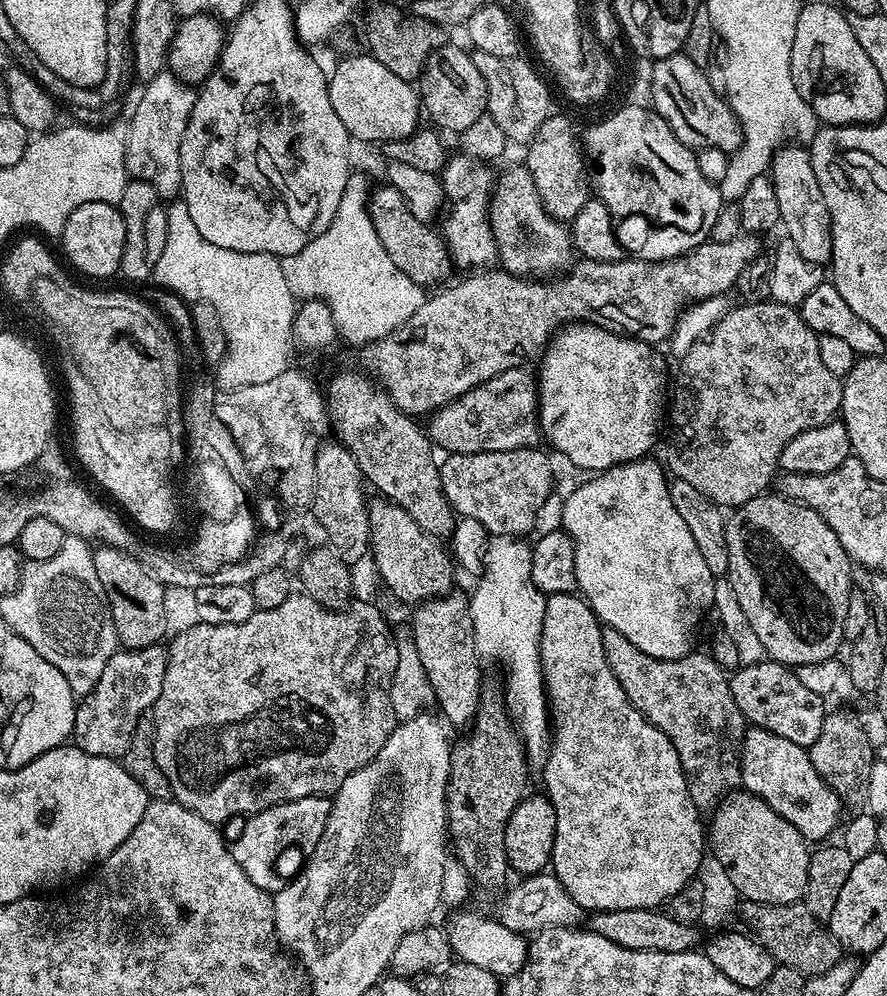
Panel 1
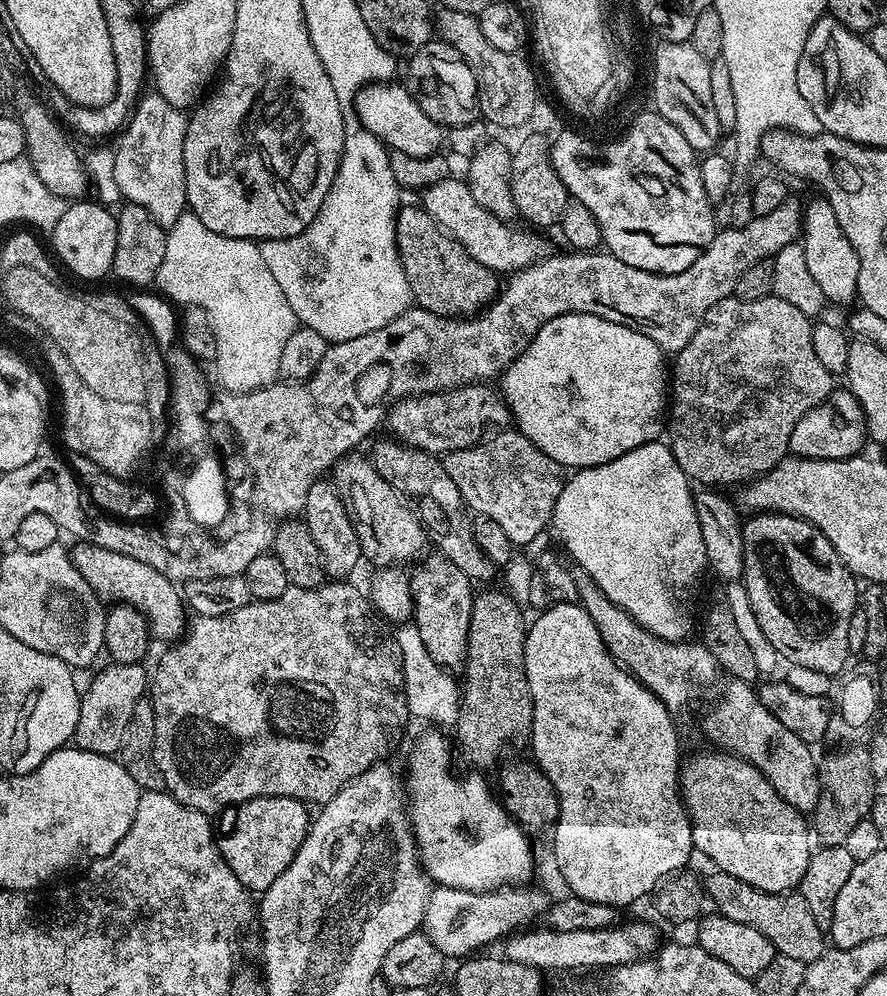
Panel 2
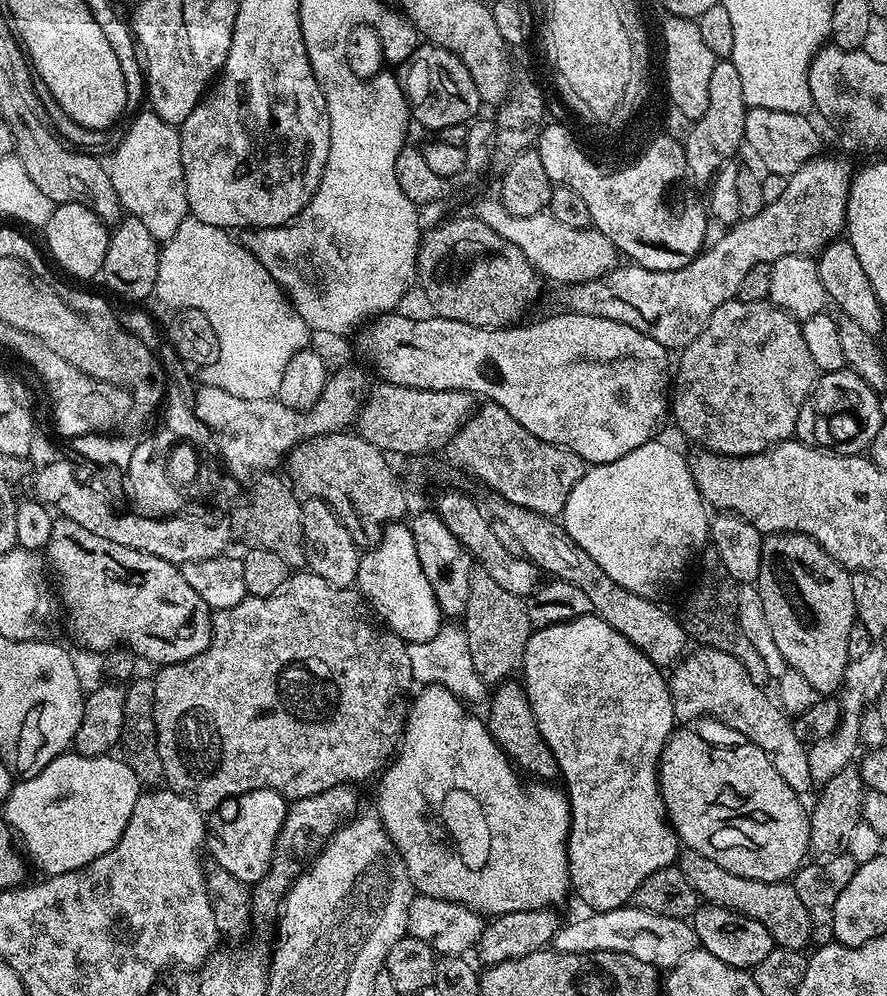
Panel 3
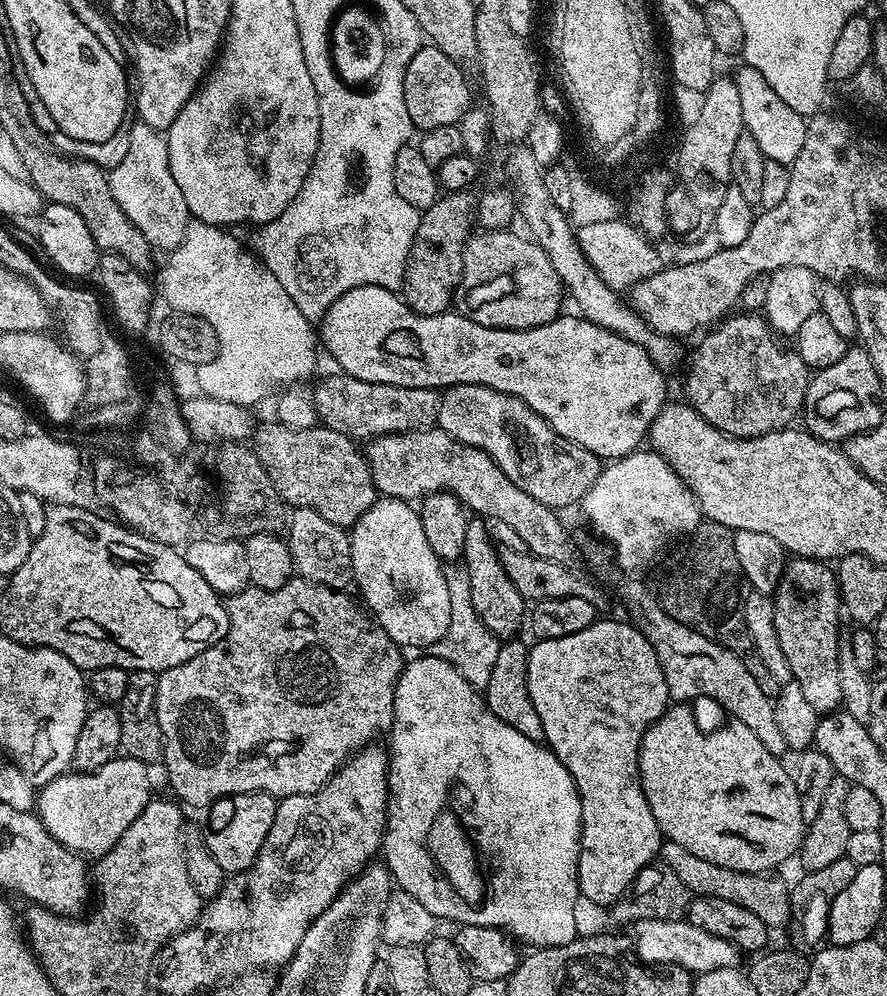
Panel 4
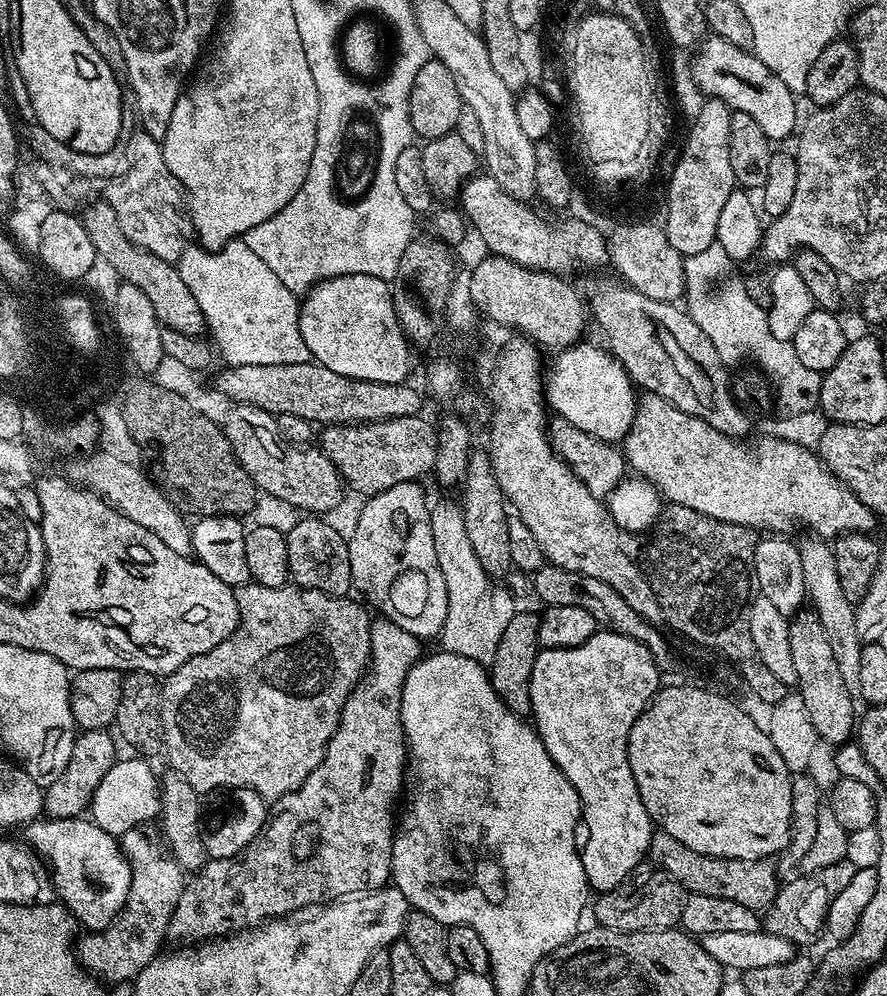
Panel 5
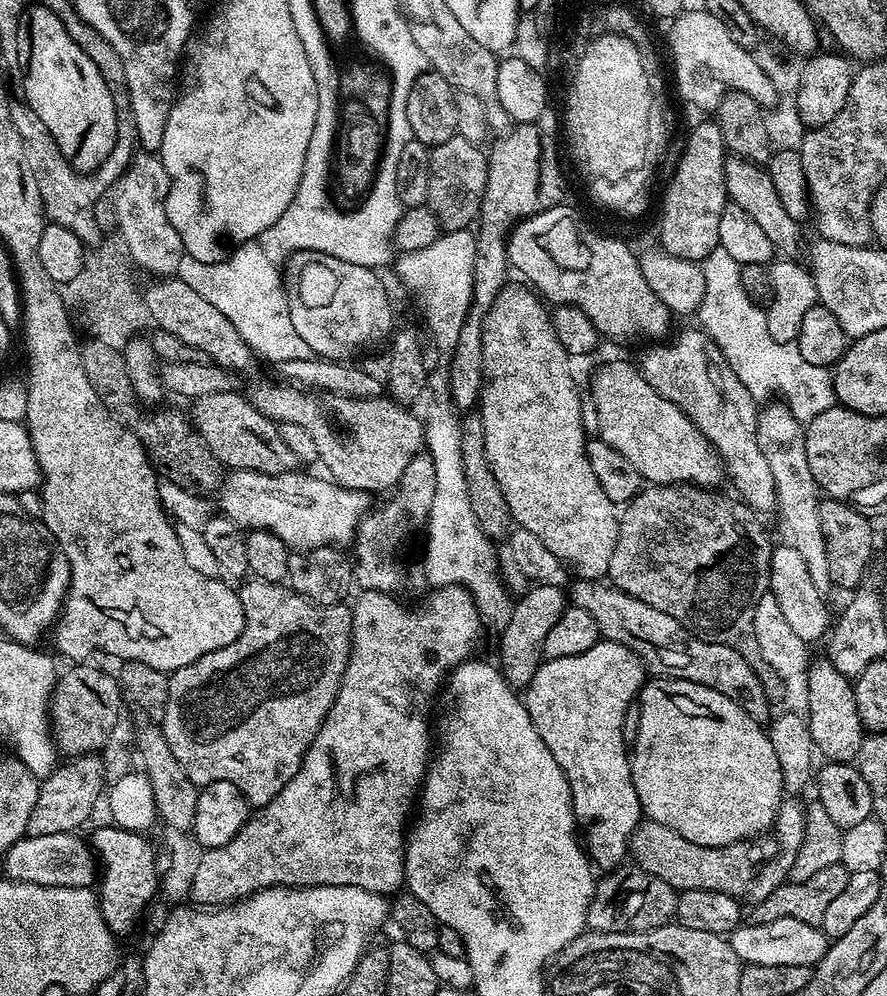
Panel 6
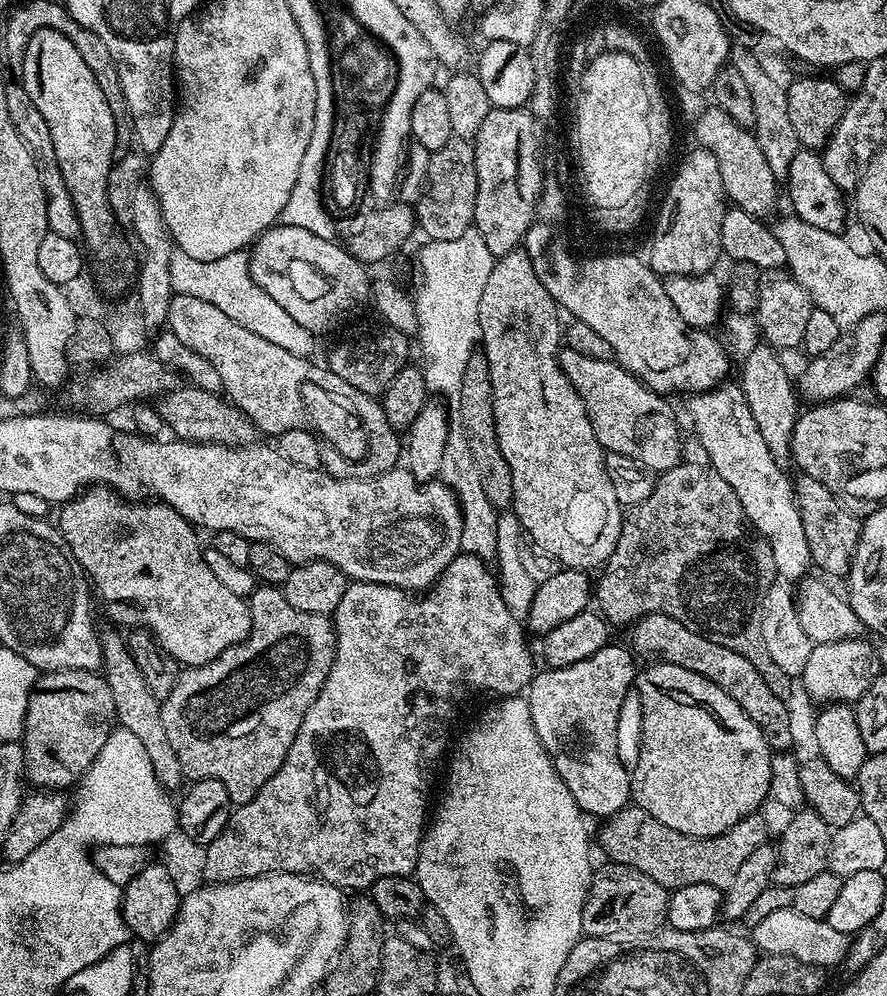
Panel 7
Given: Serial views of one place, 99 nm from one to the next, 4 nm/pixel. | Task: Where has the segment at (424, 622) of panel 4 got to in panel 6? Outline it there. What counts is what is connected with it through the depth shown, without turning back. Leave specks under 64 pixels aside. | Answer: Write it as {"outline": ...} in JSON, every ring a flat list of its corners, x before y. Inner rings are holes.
{"outline":[[422,450,410,458,410,466,402,470,402,478,387,497,389,500,385,502,384,508,378,509,376,513,373,511,363,521,354,541,354,580,361,589,370,592,397,591,396,587,404,580,404,568,396,557,396,547,415,528,423,529,427,525,430,506,434,502,434,485,434,462,427,451]]}

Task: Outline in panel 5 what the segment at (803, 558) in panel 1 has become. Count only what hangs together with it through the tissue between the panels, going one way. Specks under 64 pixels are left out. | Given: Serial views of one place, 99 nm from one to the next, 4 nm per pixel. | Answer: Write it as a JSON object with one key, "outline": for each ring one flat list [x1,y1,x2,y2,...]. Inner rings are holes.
{"outline":[[801,610,791,617,788,629,790,654,794,658,794,669,797,670,795,687,802,702,806,702,806,710,810,714,810,722,814,722,817,737,823,743,825,740,826,743,832,744,831,746,849,743,858,724,857,701,854,699,854,693,846,686,846,682,842,682,842,673,838,671,822,622,814,611]]}

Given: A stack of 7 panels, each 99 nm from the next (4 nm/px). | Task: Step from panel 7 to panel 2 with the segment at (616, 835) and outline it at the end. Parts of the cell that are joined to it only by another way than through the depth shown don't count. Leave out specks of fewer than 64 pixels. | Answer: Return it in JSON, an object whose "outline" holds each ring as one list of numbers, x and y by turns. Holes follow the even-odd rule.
{"outline":[[712,870,708,880,706,876,706,896,716,903,715,911,733,922,742,922,742,926,752,926,762,934,762,938,770,938,779,955,786,958,798,958,805,966,816,961,826,951,826,933,814,922,814,914,810,914,810,906,806,906,806,898,795,891,763,892,730,874]]}

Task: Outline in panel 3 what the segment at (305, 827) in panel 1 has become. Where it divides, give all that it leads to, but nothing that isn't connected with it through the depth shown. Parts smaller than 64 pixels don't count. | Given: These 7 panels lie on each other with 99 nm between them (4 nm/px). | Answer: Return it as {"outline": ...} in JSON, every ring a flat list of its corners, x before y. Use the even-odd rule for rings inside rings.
{"outline":[[269,788,250,790,246,794,224,801,218,814,206,820,206,852,211,859,221,864,238,882,255,886,268,875,272,857,276,854,278,834,288,813,289,801,282,794]]}

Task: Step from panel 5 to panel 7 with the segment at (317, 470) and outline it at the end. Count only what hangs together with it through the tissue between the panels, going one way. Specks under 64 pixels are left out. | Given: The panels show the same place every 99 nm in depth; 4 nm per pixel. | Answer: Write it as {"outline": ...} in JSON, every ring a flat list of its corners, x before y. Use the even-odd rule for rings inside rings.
{"outline":[[191,384,181,385,172,392,164,393,157,399,155,406,159,411,164,425,177,439,189,442,224,444,230,448,246,448,257,443,258,433,254,422,242,414,242,410,235,404,224,399,219,393,206,391]]}

